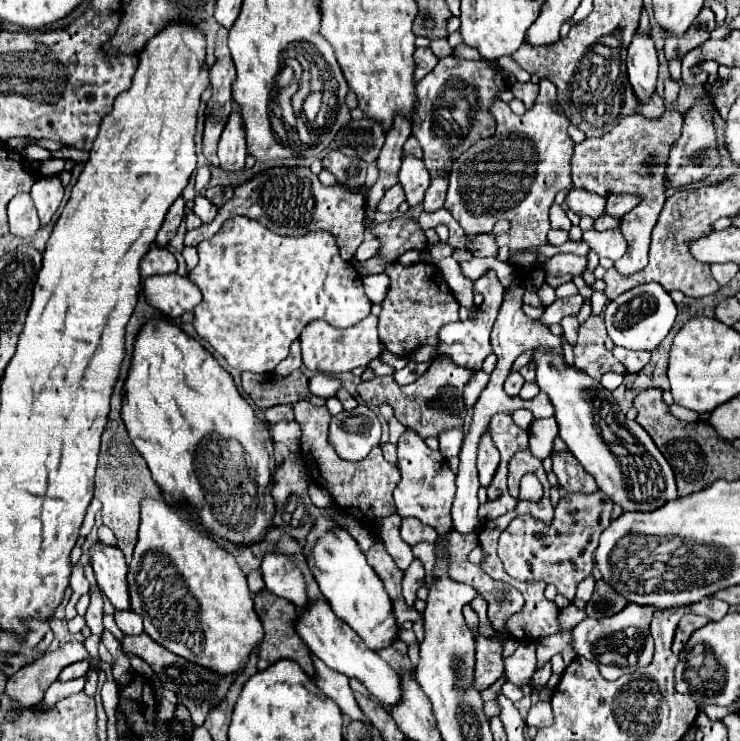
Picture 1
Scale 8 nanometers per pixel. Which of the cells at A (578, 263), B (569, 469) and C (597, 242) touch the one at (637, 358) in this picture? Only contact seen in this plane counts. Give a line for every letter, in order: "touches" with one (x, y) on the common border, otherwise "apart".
A: apart
B: apart
C: apart

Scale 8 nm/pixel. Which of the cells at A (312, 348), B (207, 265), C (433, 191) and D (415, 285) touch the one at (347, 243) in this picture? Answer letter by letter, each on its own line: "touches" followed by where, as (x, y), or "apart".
A: apart
B: touches (278, 233)
C: apart
D: apart

